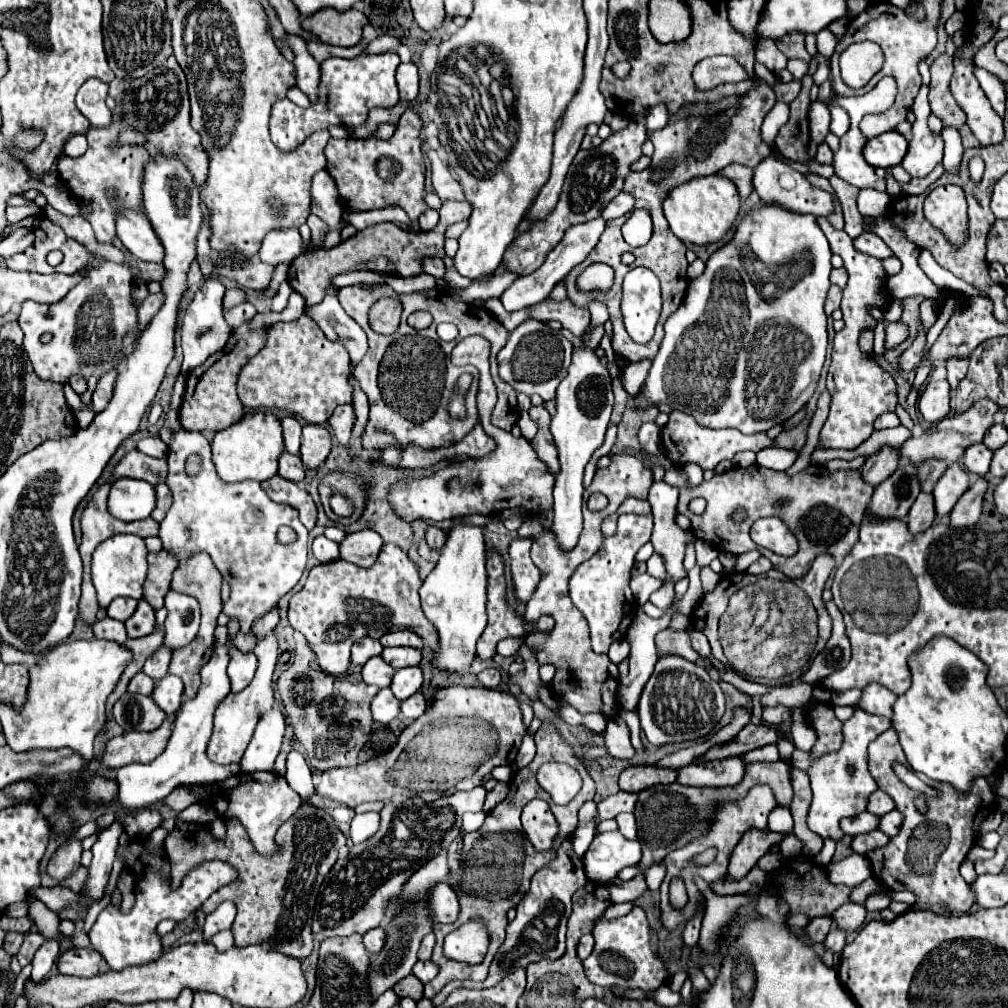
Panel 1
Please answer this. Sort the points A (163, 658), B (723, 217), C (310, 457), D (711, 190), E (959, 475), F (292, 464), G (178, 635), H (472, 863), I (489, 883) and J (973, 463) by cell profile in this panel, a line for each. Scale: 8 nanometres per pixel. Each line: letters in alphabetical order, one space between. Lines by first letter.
A
B D
C
E
F
G
H I
J

